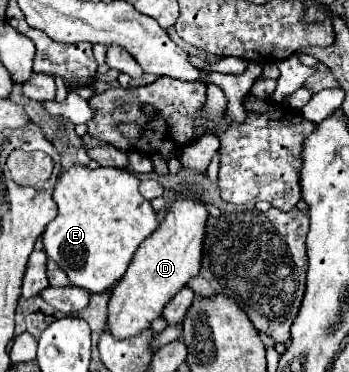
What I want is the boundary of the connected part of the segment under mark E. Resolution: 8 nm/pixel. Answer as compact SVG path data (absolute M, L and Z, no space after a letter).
M76 164L68 172L60 174L52 194L54 202L58 204L58 214L46 226L44 250L48 258L52 258L62 270L66 270L66 276L72 286L84 288L92 294L100 294L114 288L124 276L136 248L158 228L156 212L150 206L150 202L140 194L138 186L140 186L140 178L120 168L90 170L88 166Z

